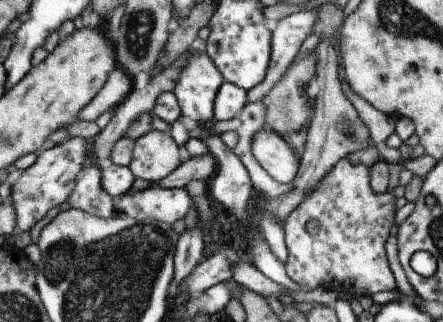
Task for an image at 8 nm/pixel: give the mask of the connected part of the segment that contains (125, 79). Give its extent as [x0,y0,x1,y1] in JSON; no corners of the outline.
[76,68,133,122]

